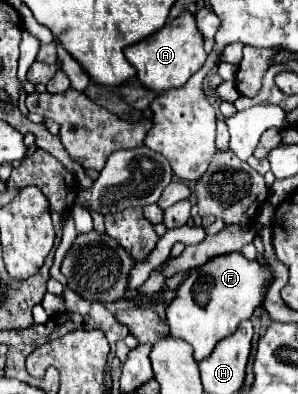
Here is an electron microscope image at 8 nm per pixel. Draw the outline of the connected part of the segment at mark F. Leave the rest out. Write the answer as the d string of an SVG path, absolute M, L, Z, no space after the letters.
M236 251L208 261L198 271L190 271L188 279L178 287L178 297L166 309L170 335L190 343L194 347L194 359L200 363L222 337L236 331L240 321L252 317L254 309L262 303L268 281L272 281L270 267L260 267L258 261L248 261Z

